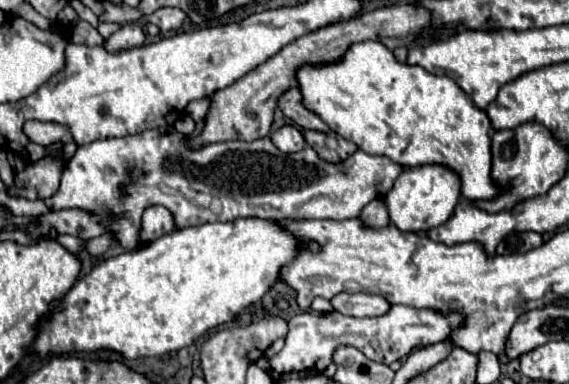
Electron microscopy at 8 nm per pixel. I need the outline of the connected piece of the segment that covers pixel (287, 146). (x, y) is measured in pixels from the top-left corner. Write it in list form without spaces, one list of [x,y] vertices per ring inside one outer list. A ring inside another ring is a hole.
[[[285,125],[285,127],[277,129],[277,131],[273,131],[271,141],[283,153],[297,153],[297,151],[301,151],[305,147],[303,135],[291,125]]]

